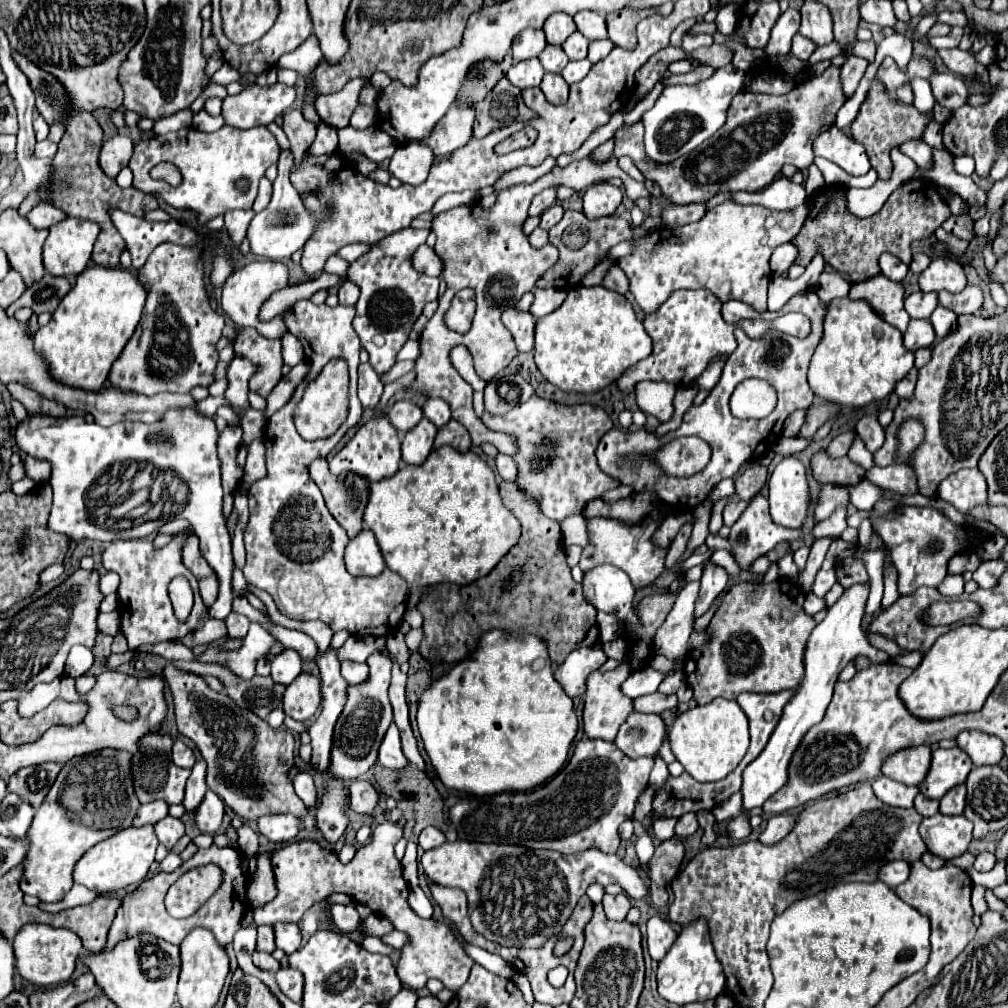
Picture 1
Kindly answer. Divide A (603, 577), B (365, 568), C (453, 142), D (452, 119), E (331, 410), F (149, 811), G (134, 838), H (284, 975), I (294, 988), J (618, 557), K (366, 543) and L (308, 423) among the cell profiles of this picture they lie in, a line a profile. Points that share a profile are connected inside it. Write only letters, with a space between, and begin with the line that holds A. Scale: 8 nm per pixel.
A
B K
C D
E L
F
G
H I
J

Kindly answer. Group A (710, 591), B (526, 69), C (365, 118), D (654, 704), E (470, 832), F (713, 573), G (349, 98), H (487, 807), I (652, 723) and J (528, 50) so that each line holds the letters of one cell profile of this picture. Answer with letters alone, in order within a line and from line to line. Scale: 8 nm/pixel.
A F
B
C
D
E H
G
I
J

